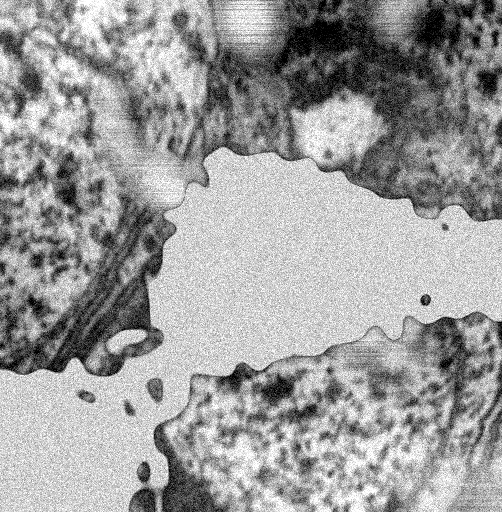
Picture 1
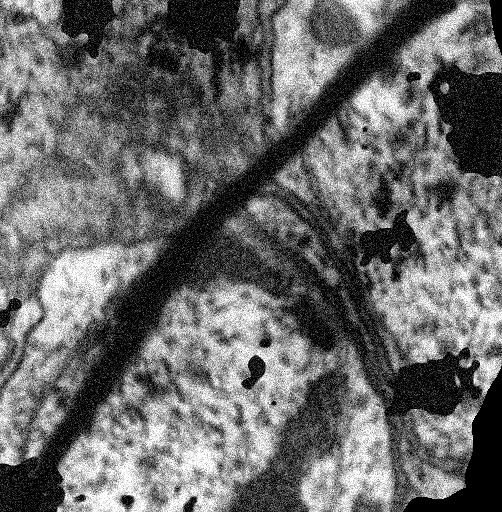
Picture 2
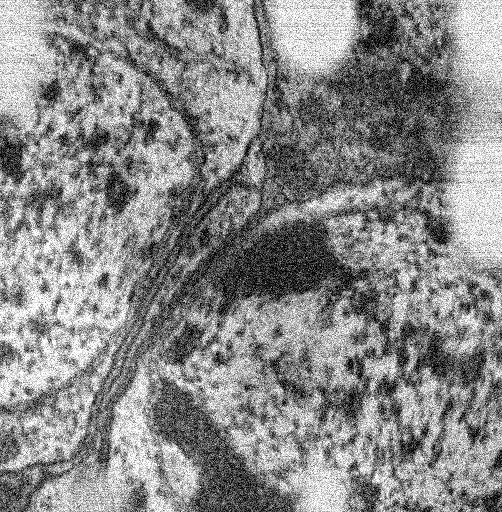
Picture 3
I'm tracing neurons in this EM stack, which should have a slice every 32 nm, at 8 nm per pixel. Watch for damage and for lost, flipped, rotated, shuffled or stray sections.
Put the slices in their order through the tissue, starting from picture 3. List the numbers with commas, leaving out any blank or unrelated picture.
3, 2, 1

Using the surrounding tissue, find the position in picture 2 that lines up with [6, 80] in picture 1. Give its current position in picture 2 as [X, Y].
[420, 60]

